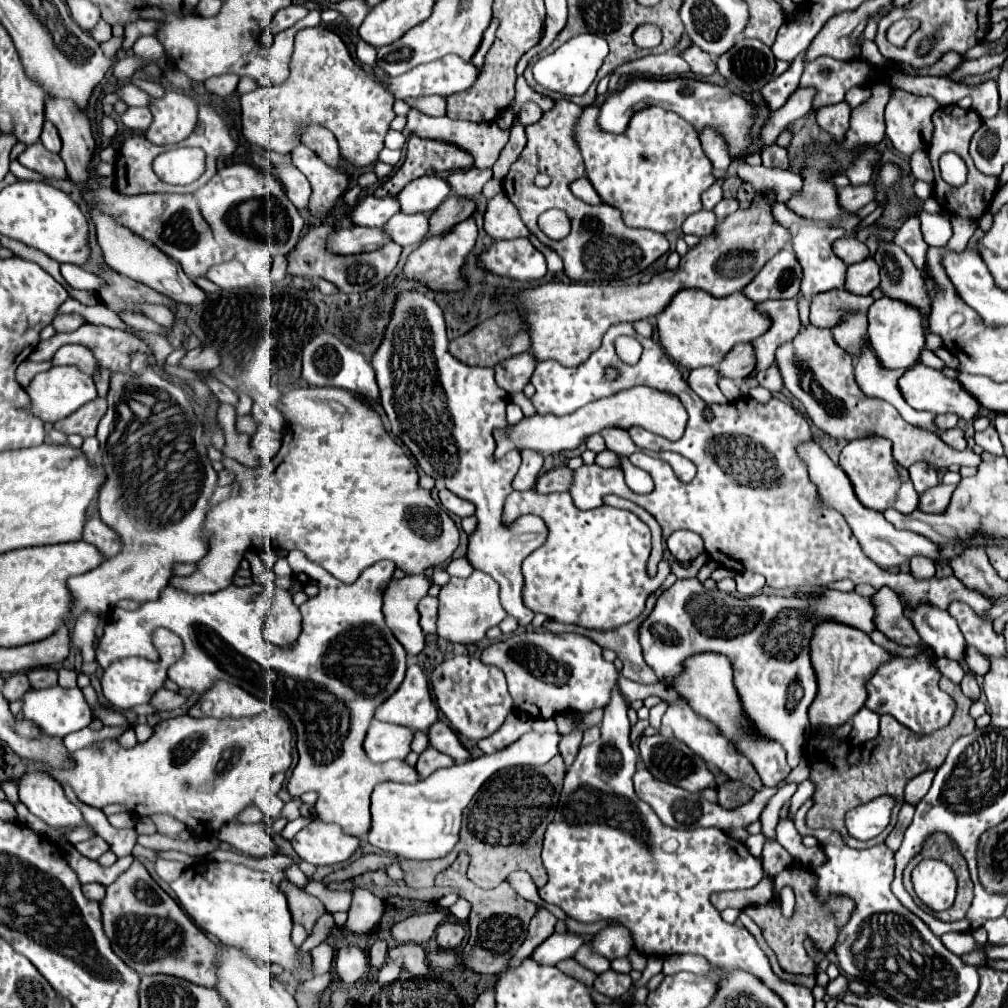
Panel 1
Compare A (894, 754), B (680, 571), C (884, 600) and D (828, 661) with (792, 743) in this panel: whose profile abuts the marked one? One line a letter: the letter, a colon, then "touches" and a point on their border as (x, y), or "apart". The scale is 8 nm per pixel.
A: touches (807, 742)
B: touches (687, 578)
C: touches (873, 612)
D: touches (812, 664)

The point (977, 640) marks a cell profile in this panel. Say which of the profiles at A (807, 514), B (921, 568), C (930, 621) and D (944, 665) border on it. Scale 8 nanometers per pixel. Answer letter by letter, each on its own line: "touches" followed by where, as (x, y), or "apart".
A: touches (968, 605)
B: apart
C: touches (958, 627)
D: apart

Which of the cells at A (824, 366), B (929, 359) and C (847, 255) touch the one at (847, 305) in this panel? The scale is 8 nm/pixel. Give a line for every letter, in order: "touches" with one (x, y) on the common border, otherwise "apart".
A: touches (820, 327)
B: apart
C: apart

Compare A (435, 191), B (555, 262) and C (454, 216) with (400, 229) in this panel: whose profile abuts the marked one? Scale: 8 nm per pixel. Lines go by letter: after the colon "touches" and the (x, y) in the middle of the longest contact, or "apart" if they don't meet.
A: touches (413, 214)
B: apart
C: touches (427, 226)

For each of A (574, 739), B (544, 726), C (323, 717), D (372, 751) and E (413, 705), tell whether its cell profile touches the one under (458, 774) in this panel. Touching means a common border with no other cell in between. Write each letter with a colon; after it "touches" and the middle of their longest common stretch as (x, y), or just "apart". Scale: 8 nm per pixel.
A: touches (558, 744)
B: touches (545, 733)
C: touches (372, 792)
D: apart
E: apart

